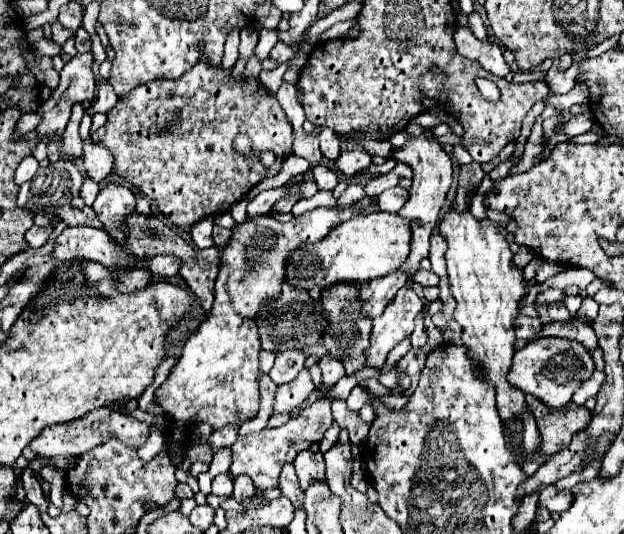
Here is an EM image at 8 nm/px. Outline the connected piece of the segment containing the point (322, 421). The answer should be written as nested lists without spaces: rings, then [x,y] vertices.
[[[320,398],[310,408],[304,408],[302,414],[294,420],[288,420],[280,428],[264,428],[258,434],[238,438],[232,446],[232,474],[248,474],[256,488],[278,488],[278,476],[286,462],[292,462],[294,456],[302,450],[308,450],[312,442],[320,442],[326,428],[332,424],[332,412],[330,412],[330,398]]]

